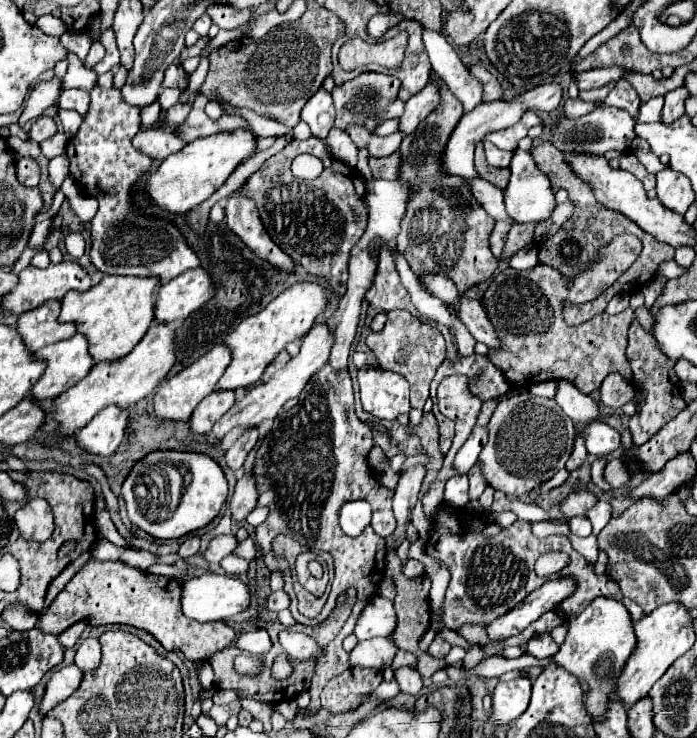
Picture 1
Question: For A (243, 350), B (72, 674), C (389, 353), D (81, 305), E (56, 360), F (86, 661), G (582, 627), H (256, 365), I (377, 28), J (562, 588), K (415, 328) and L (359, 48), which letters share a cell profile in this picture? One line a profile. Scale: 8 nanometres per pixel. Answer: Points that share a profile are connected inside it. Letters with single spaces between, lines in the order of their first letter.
A H
B
C K
D
E
F
G
I
J
L

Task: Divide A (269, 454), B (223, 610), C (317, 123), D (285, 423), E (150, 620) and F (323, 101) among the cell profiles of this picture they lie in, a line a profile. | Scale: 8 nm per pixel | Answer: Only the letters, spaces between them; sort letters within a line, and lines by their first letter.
A D
B
C F
E

